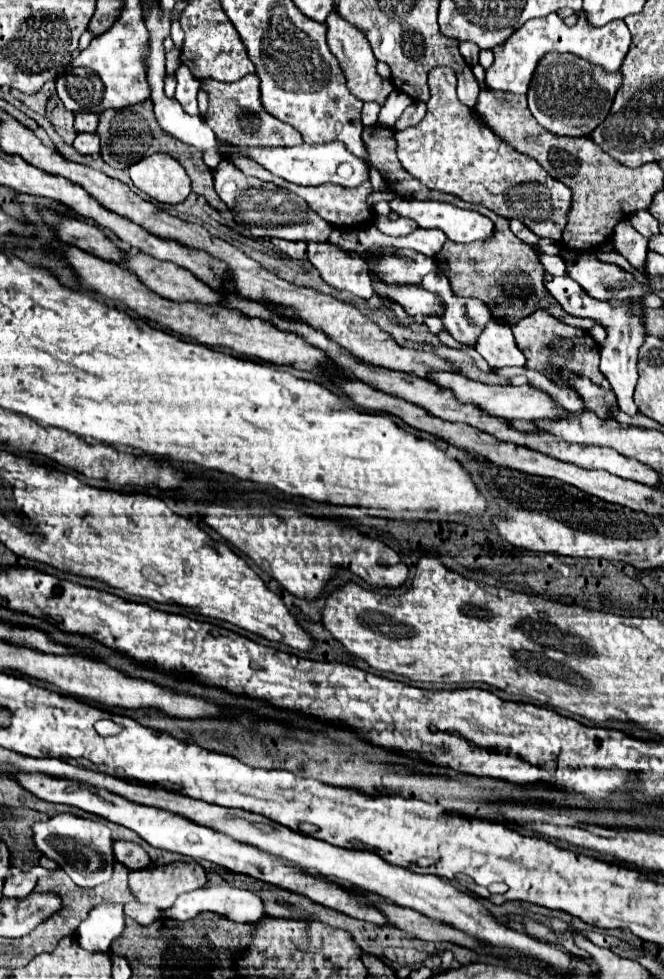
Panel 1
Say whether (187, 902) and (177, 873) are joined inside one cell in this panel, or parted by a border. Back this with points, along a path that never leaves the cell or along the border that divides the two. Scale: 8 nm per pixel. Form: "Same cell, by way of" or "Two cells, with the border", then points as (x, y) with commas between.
Two cells, with the border (162, 911), (171, 908), (180, 894), (207, 886)

